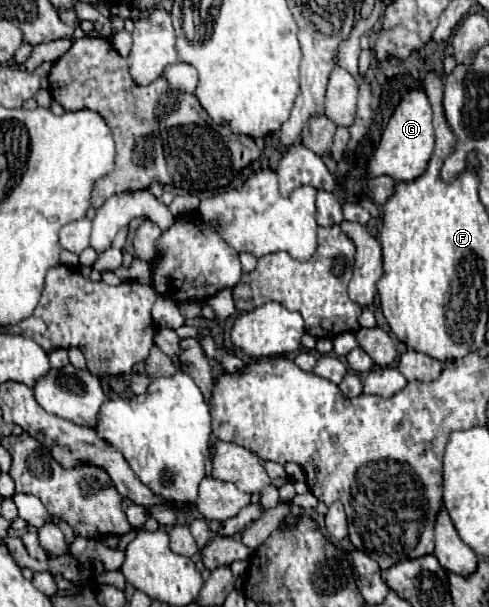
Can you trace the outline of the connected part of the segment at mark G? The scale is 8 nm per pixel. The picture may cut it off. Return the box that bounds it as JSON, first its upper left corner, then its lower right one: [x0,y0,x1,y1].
[368,90,434,182]

